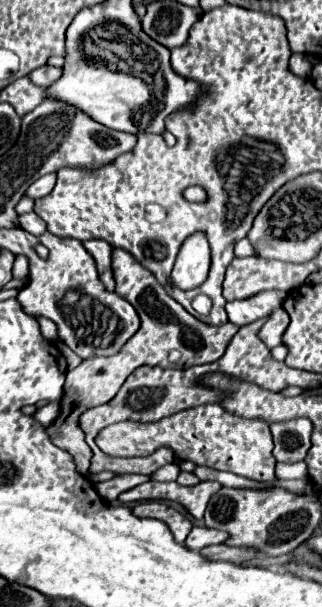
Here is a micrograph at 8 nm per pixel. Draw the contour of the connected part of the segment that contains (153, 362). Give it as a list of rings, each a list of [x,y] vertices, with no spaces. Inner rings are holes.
[[[112,248],[112,274],[116,280],[116,294],[126,298],[138,312],[142,326],[140,330],[124,344],[124,348],[108,358],[88,358],[82,360],[82,364],[74,370],[66,372],[66,392],[62,396],[62,410],[60,416],[46,428],[50,440],[60,446],[62,450],[70,452],[74,456],[74,462],[78,466],[80,474],[86,474],[90,468],[92,450],[84,440],[84,432],[78,426],[78,416],[94,406],[110,402],[124,380],[130,376],[132,370],[140,366],[160,366],[160,368],[184,368],[184,366],[196,366],[196,364],[210,364],[216,362],[224,352],[228,342],[232,340],[238,326],[226,322],[220,326],[208,326],[200,322],[198,318],[190,316],[178,302],[174,302],[166,290],[158,284],[158,280],[148,272],[136,258],[122,250]],[[172,350],[180,352],[180,358],[176,362],[170,362],[168,356]]]

